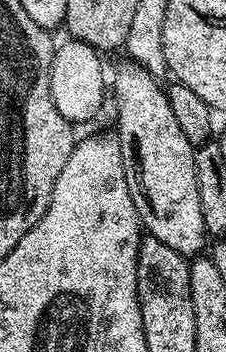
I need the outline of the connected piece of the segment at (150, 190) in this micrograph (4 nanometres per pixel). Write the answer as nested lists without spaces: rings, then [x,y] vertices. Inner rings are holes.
[[[123,60],[114,74],[114,102],[118,105],[116,137],[122,149],[124,172],[145,233],[160,240],[160,244],[168,244],[168,248],[183,256],[198,256],[207,249],[208,235],[204,228],[204,215],[200,212],[200,188],[196,184],[196,146],[188,140],[188,136],[184,136],[172,112],[172,104],[168,104],[166,90],[158,82],[161,81],[155,75],[129,60]]]

